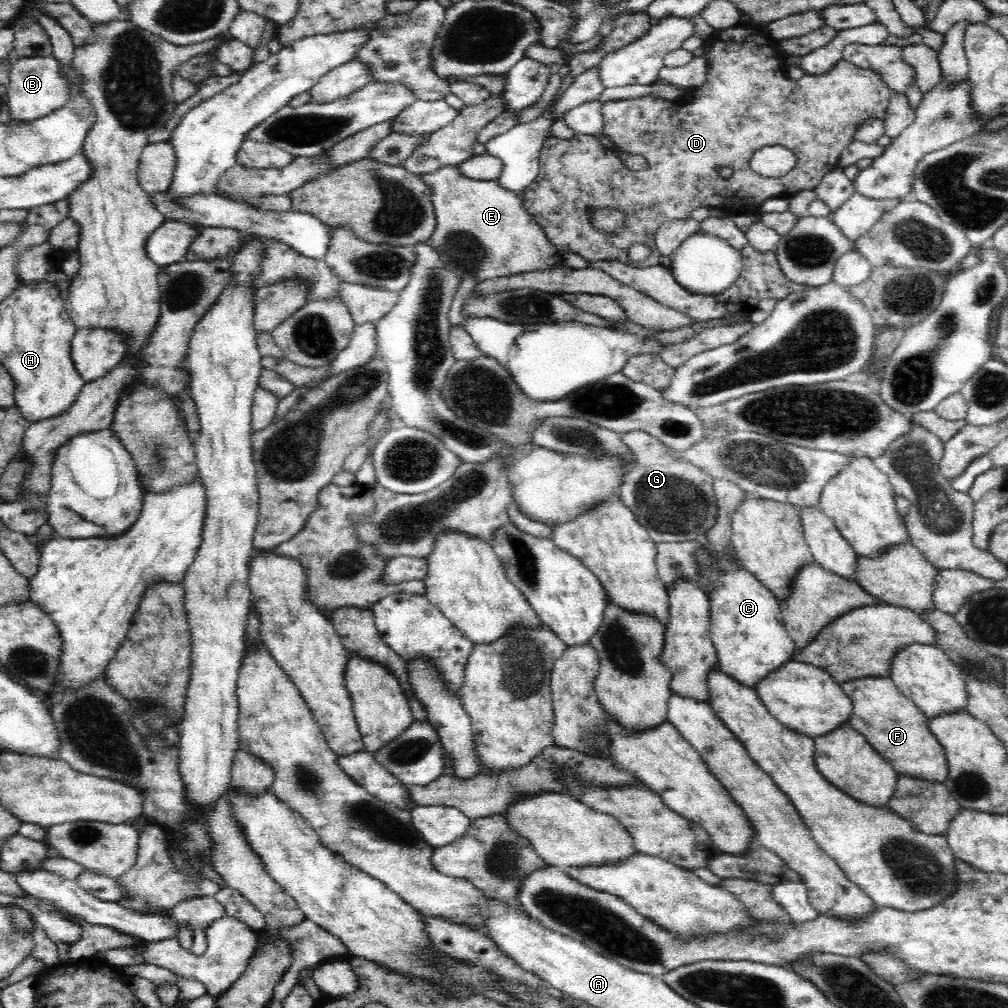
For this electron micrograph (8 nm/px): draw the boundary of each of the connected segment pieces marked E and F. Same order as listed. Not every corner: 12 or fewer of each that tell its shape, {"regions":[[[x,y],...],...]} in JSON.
{"regions":[[[421,176],[426,241],[460,282],[563,267],[496,180]],[[889,676],[839,685],[897,774],[945,783],[945,750]]]}

